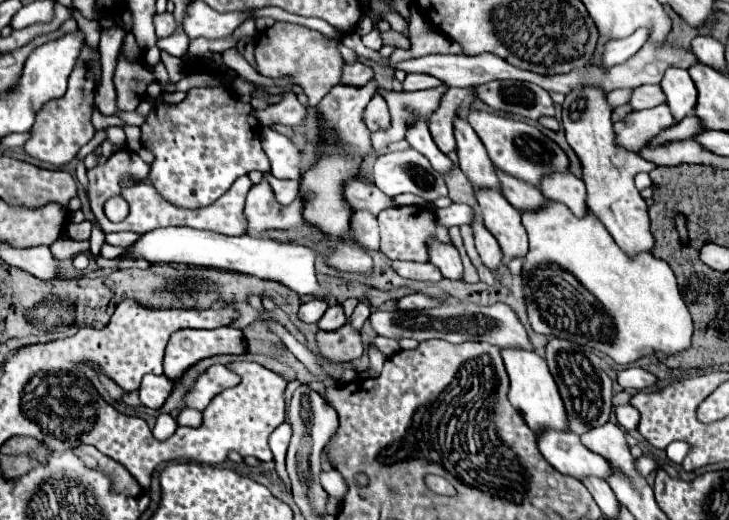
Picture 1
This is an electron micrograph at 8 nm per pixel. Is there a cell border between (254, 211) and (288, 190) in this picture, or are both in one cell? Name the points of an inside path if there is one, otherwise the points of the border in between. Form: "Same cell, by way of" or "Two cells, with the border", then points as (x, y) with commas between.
Two cells, with the border (265, 175), (266, 182), (269, 182), (273, 190), (274, 198), (281, 205), (289, 206), (299, 195)

